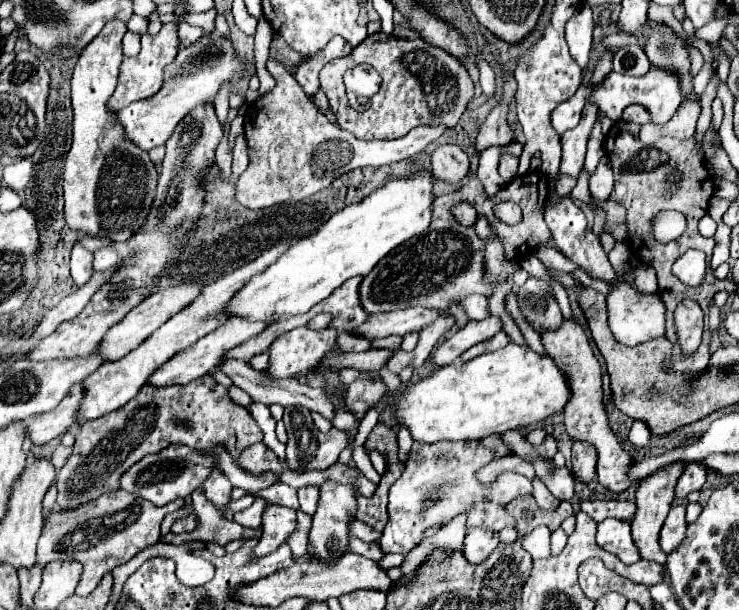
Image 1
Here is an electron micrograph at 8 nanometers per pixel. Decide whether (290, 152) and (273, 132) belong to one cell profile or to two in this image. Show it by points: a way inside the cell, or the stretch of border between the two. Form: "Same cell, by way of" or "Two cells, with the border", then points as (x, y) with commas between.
Same cell, by way of (283, 140)

